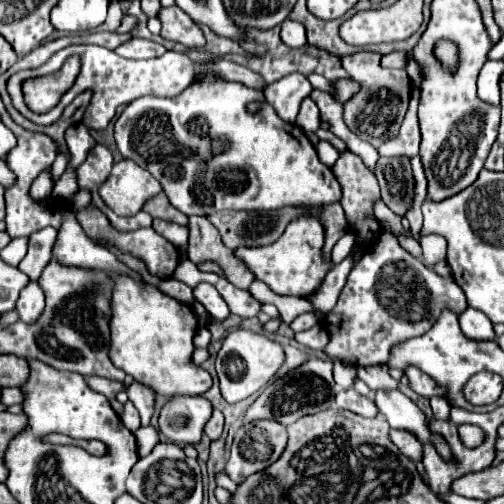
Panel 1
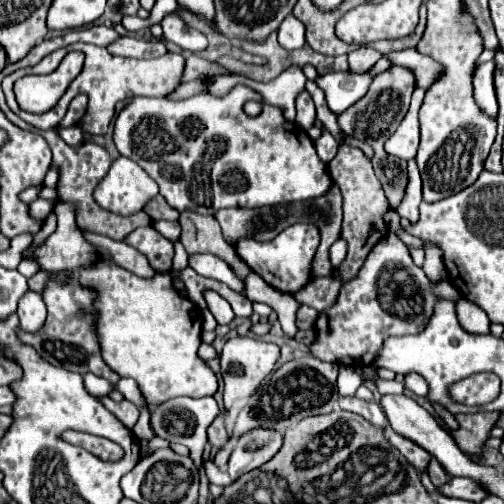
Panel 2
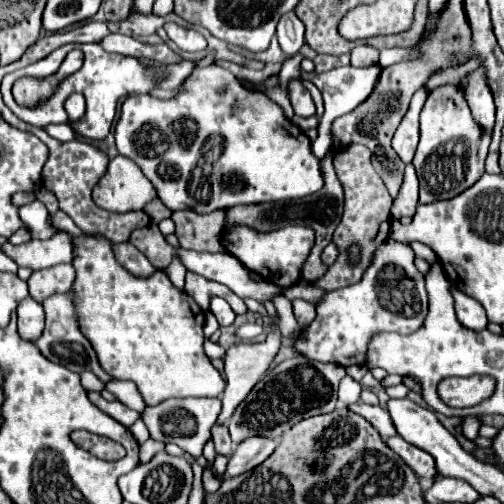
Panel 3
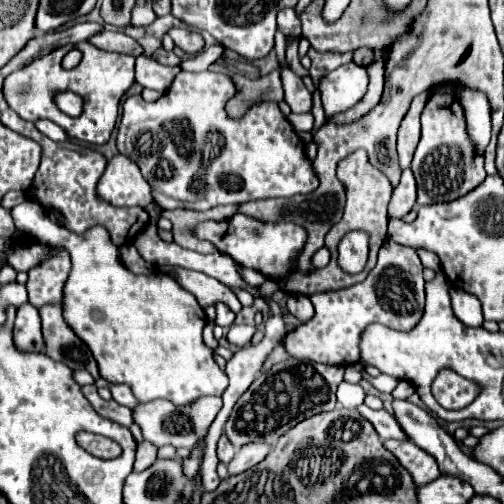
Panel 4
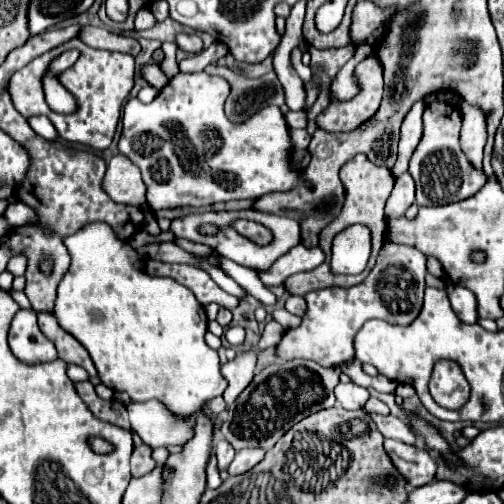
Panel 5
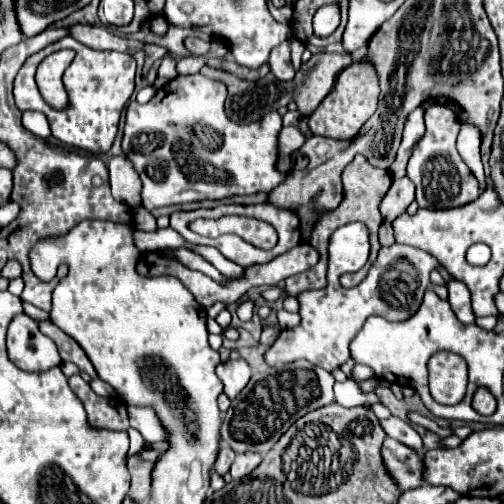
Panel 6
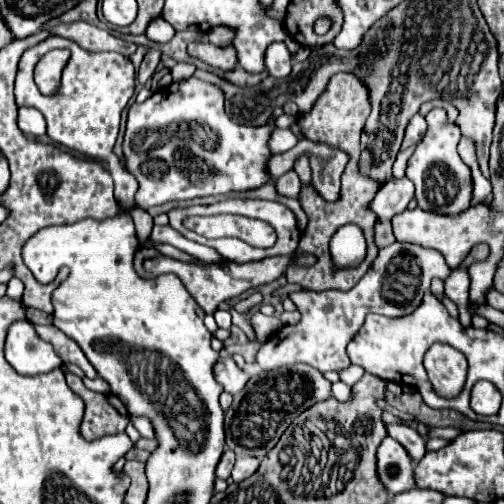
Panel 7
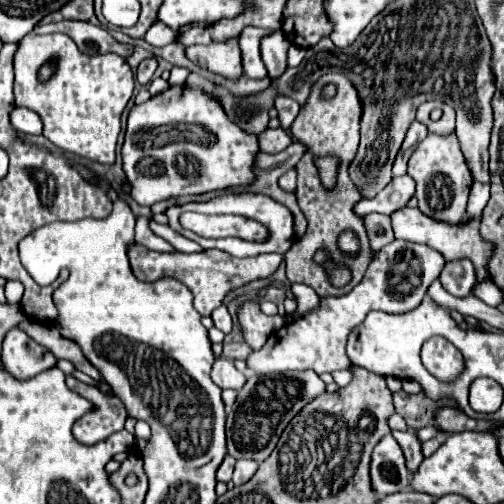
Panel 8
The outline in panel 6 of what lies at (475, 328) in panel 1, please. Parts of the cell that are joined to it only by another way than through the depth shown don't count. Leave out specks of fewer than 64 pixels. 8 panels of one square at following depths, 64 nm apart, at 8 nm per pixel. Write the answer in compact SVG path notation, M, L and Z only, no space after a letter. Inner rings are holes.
M450 280L446 286L448 286L448 302L458 320L464 324L472 324L476 316L472 312L470 290L466 288L466 284L460 284L460 280Z

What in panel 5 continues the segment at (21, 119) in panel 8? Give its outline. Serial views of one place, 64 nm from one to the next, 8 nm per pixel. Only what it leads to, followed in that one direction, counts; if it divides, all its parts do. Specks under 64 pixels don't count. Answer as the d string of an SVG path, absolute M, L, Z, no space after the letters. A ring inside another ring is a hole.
M34 116L28 122L30 122L30 126L34 128L36 134L46 136L48 140L58 140L58 132L56 132L56 128L52 126L52 122L46 116Z

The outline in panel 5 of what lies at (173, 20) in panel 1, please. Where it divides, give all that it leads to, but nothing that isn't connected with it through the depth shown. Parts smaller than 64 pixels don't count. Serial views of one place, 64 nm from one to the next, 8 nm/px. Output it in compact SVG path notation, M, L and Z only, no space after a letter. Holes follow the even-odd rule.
M176 34L176 44L178 48L182 48L184 52L189 52L190 54L198 54L202 52L204 44L197 34Z

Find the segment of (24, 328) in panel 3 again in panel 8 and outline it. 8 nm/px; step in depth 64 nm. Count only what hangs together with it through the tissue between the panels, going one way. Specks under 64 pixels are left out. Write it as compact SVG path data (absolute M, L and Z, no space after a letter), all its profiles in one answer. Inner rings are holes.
M12 328L6 338L4 338L4 348L2 348L2 362L12 376L18 380L32 378L52 366L56 366L56 356L34 342L24 330Z

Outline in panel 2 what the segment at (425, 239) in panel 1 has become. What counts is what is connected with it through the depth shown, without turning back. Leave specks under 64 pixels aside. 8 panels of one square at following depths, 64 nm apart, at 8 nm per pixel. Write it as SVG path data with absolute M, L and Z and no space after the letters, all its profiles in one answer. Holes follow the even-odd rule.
M424 242L424 272L428 274L430 280L442 280L440 276L440 268L444 268L444 262L442 262L442 250L440 246L436 246L434 242Z

